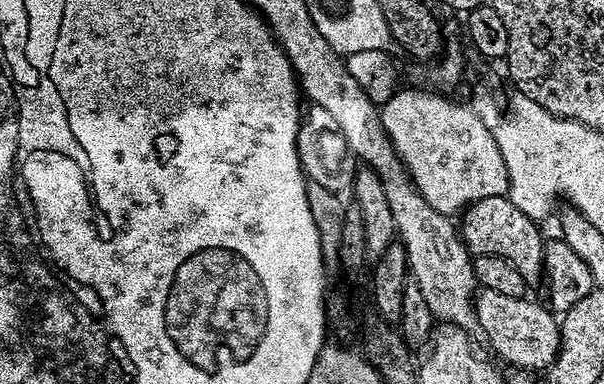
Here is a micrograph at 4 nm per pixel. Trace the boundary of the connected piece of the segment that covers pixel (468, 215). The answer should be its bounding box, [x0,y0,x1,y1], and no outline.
[458,196,545,288]

